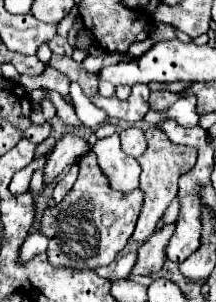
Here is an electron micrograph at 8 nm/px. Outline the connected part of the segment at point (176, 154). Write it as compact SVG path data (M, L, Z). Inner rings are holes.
M147 130L145 138L147 138L147 150L137 158L137 162L143 168L143 172L141 172L141 190L145 194L143 208L141 208L141 214L139 214L135 232L133 232L133 240L137 240L137 242L147 240L147 236L151 236L155 232L157 222L161 220L163 212L167 210L167 206L175 198L175 188L177 188L179 176L183 172L191 170L191 166L197 162L197 150L195 148L177 146L177 144L169 142L169 138L161 130Z

